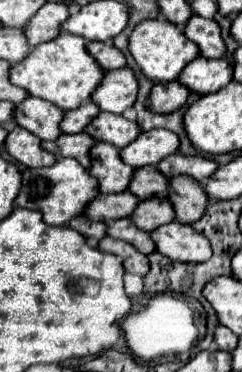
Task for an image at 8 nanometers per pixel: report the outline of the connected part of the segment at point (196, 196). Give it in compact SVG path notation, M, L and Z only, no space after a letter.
M175 176L169 180L169 202L175 210L175 220L183 224L197 222L207 208L207 194L203 186L189 176Z

